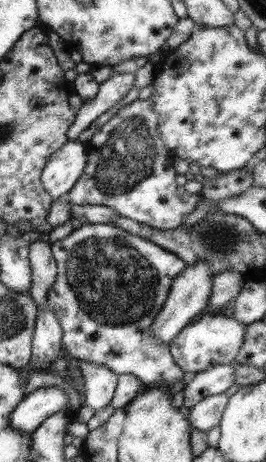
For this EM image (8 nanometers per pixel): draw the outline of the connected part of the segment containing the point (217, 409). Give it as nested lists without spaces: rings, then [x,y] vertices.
[[[225,393],[210,395],[198,401],[192,408],[184,410],[191,427],[200,432],[216,428],[221,421],[228,399]]]

